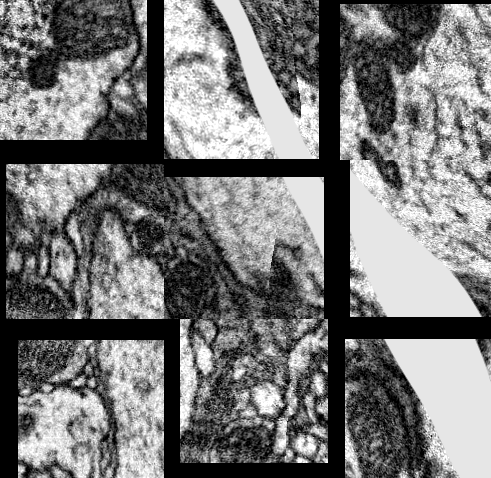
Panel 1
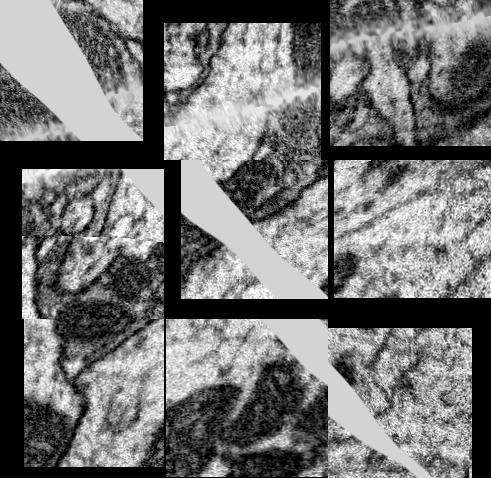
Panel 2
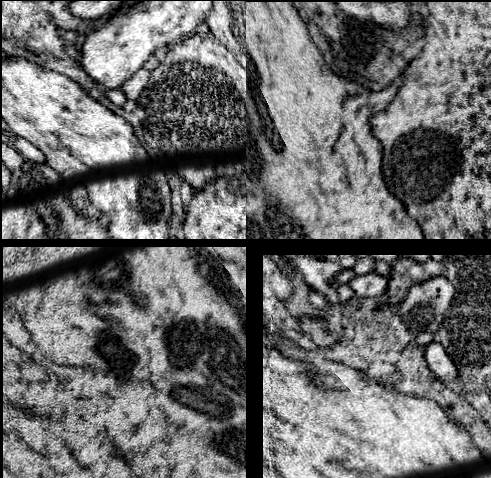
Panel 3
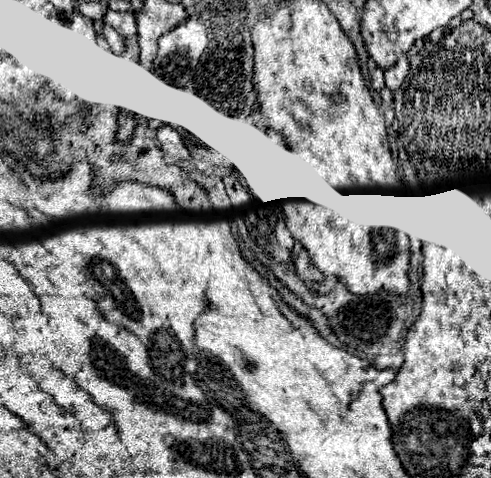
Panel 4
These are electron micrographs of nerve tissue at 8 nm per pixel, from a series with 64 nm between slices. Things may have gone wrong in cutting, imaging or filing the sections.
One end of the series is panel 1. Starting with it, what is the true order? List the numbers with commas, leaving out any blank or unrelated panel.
1, 2, 4, 3

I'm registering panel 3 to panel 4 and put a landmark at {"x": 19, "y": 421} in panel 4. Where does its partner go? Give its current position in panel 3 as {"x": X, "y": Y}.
{"x": 40, "y": 443}

